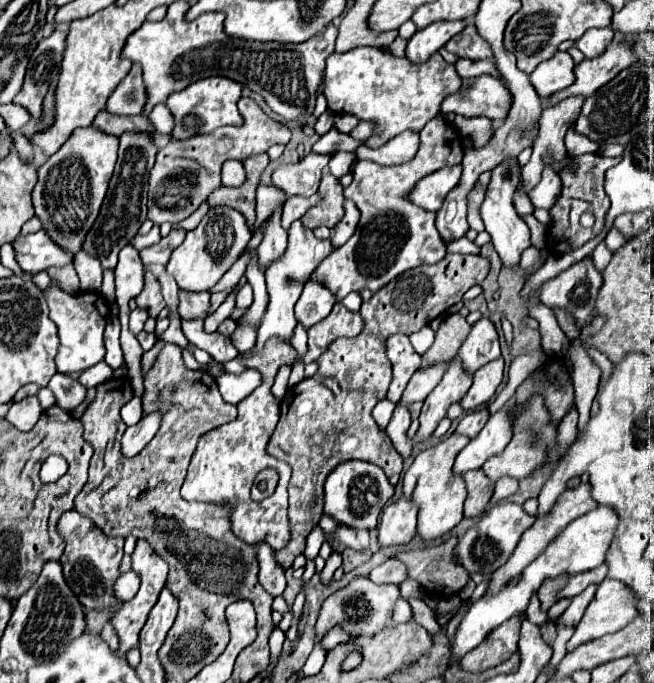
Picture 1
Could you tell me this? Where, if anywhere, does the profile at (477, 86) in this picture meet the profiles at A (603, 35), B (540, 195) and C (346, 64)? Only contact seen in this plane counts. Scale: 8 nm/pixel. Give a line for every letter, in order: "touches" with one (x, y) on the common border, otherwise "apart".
A: apart
B: apart
C: touches (444, 98)

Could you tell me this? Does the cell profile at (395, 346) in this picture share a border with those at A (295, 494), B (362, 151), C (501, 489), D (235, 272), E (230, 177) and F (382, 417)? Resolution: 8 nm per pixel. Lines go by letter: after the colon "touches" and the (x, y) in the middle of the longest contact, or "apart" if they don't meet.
A: touches (390, 359)
B: apart
C: apart
D: apart
E: apart
F: touches (390, 400)

